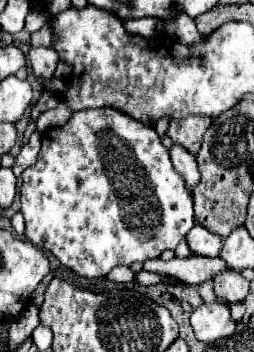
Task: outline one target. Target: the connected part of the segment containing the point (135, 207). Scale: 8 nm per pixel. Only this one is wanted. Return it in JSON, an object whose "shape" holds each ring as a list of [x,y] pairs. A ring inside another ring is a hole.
{"shape":[[[80,110],[66,126],[42,134],[40,158],[22,172],[22,180],[26,238],[82,278],[106,276],[116,266],[158,258],[164,250],[174,250],[194,226],[192,196],[186,194],[156,130],[130,122],[118,110]]]}

